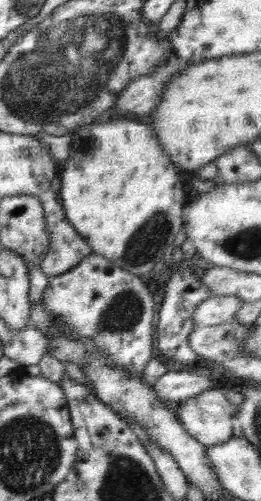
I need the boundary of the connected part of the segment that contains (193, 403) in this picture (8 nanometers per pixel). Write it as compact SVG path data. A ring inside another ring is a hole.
M213 389L180 402L177 416L188 436L214 446L239 435L235 412L237 406L228 402L220 389Z

